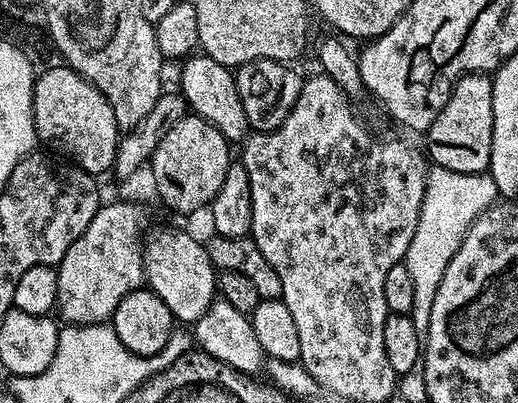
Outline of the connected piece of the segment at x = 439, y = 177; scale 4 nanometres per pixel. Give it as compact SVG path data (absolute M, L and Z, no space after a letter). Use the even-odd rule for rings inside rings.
M429 167L418 226L402 261L414 282L414 306L410 315L421 334L427 333L430 326L430 309L434 307L438 286L442 286L446 266L450 266L454 254L458 254L458 246L462 246L462 238L466 238L470 226L497 200L496 183L488 172L458 174L454 170Z

